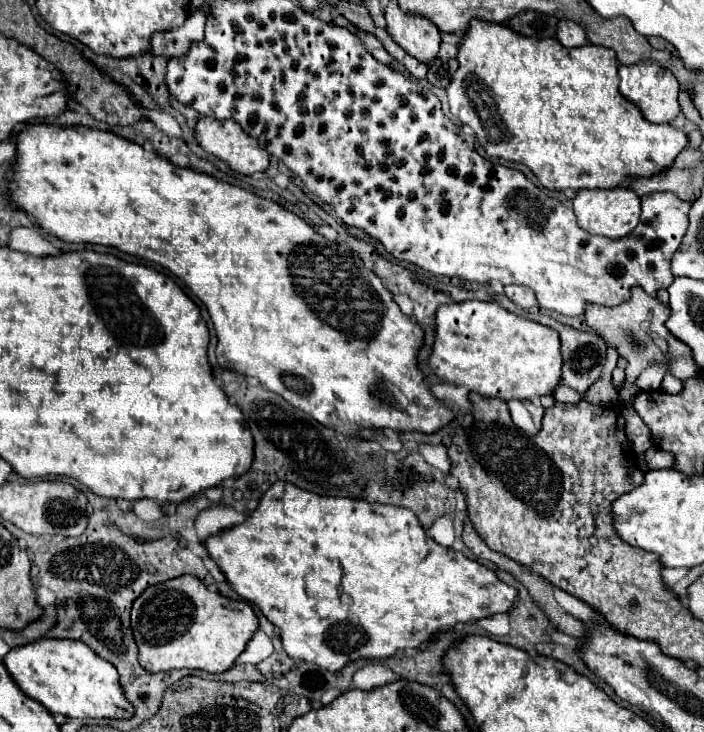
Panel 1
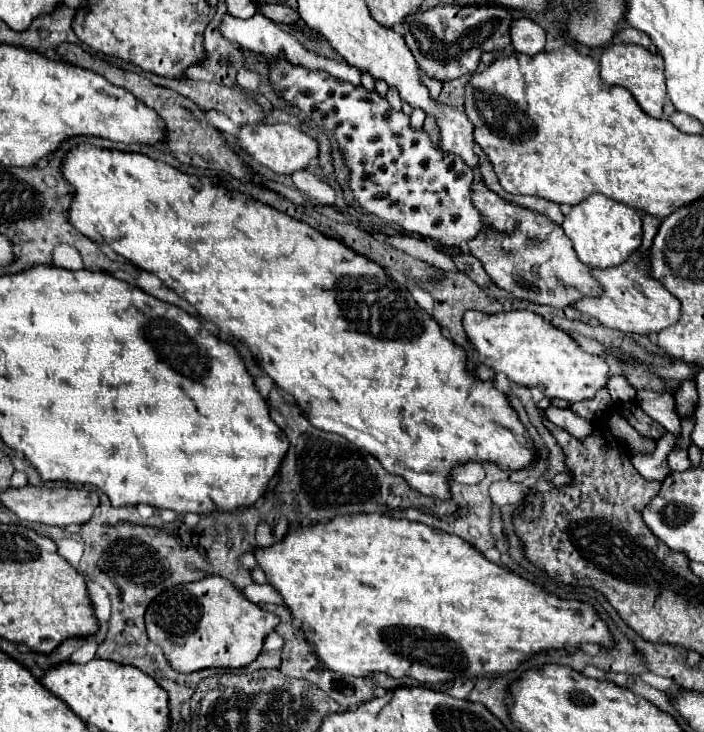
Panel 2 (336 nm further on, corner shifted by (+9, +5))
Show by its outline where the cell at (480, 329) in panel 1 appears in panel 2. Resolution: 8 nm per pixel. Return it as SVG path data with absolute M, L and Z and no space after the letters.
M467 310L463 316L473 350L479 354L477 364L485 364L495 372L503 372L511 382L527 388L539 388L547 398L563 398L579 402L593 398L599 388L607 384L607 364L601 356L587 354L563 330L555 328L543 316L529 310L511 310L499 314L485 314Z

